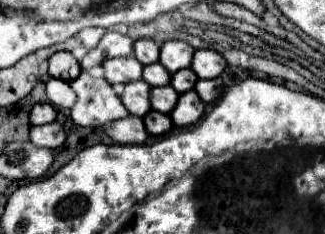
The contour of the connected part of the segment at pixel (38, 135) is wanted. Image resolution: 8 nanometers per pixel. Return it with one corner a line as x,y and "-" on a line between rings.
57,121
47,123
47,125
39,125
39,127
31,127
29,135
31,135
33,145
45,147
45,149
55,149
65,143
65,131

